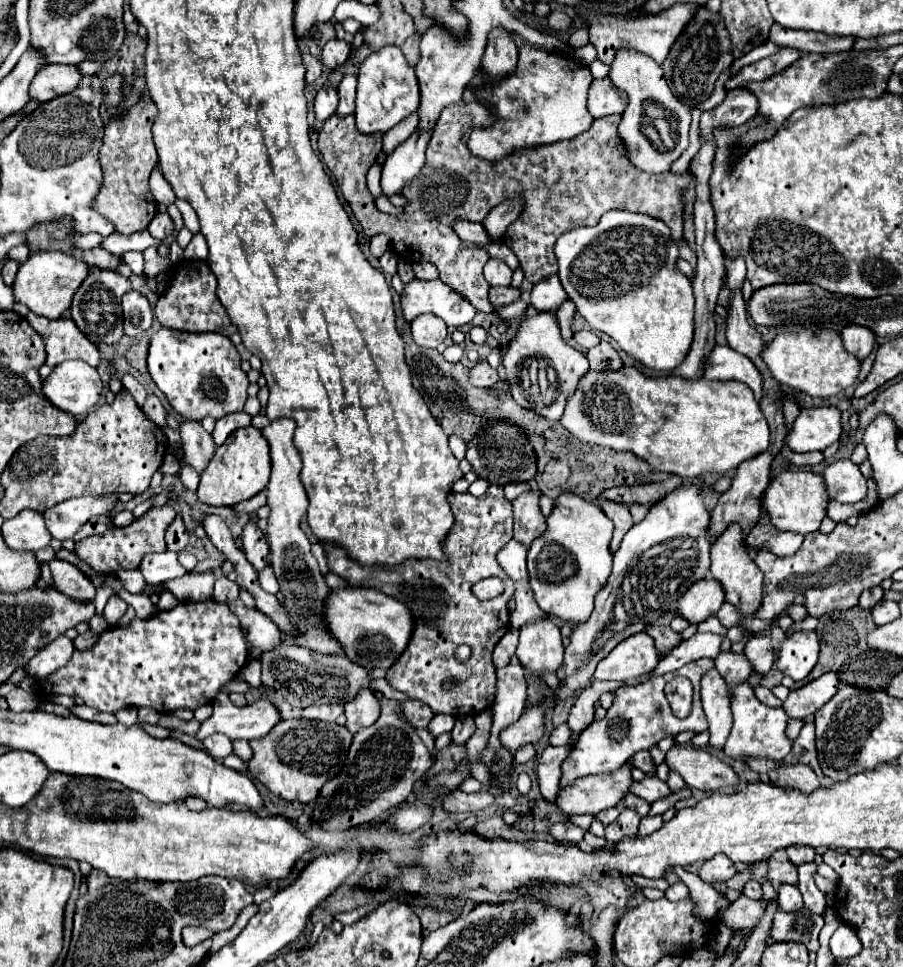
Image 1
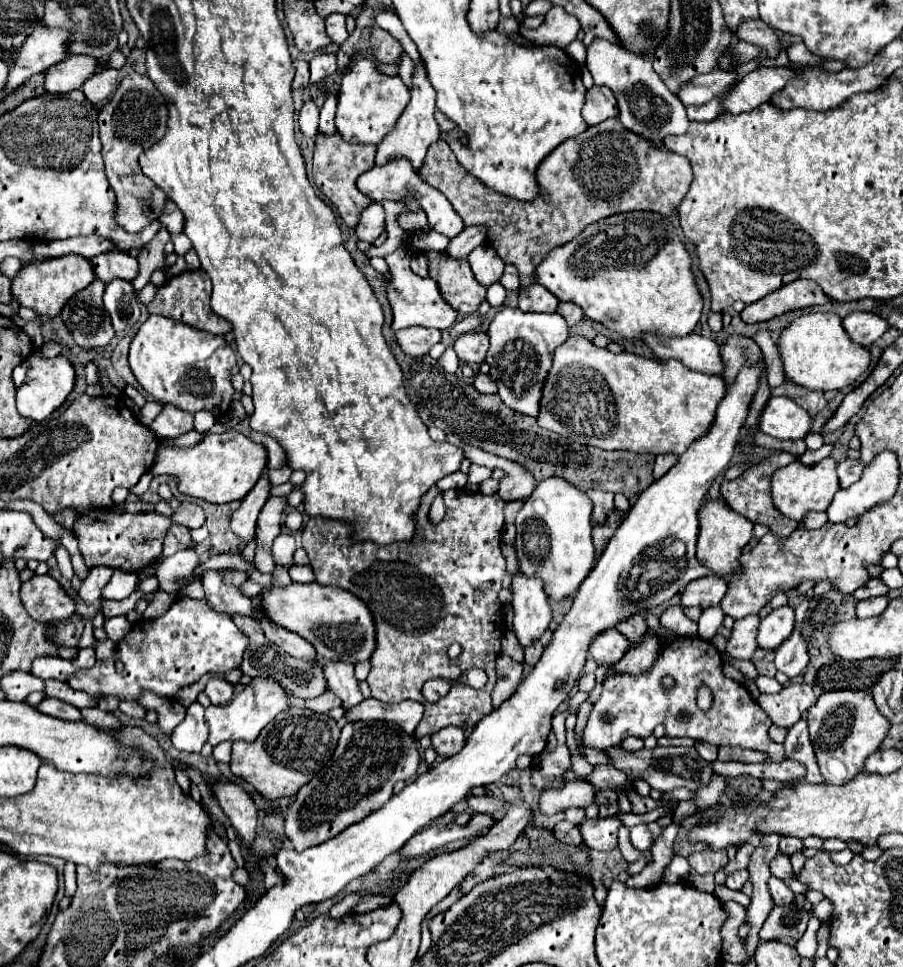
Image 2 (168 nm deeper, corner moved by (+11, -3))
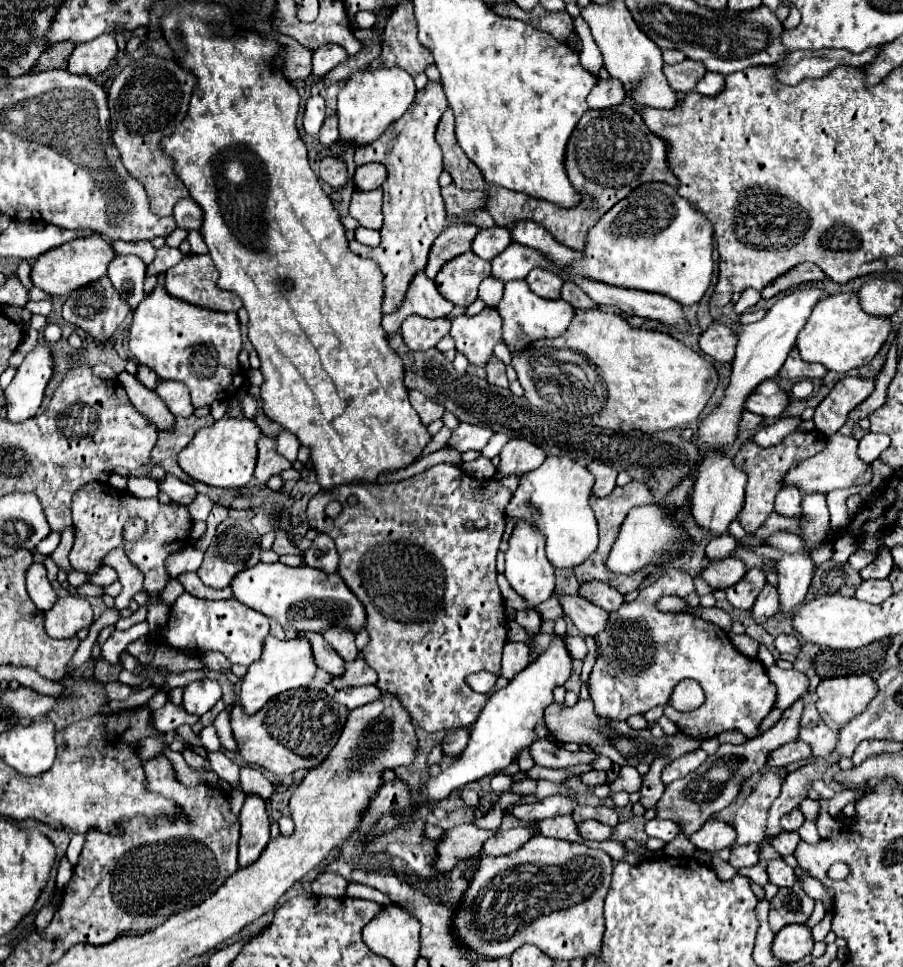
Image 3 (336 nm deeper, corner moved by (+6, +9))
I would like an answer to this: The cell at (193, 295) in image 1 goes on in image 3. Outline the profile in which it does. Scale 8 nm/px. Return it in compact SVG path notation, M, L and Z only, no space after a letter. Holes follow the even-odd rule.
M188 254L184 256L184 260L176 266L172 266L168 272L166 272L166 284L164 288L180 298L180 300L186 300L190 304L196 304L196 306L202 306L202 308L210 308L210 310L220 310L220 312L238 312L242 308L242 300L232 294L232 292L226 292L222 288L218 288L218 270L212 262L212 258L208 254Z

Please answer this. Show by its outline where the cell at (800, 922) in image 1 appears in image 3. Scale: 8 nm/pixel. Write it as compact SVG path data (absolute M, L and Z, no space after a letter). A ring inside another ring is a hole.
M800 880L792 888L780 888L770 900L770 926L776 934L786 924L804 924L814 910L814 900L802 890Z

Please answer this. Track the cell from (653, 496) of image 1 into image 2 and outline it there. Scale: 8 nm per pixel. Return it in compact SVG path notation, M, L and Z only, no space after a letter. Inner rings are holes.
M659 456L655 460L655 468L653 468L653 480L659 480L661 476L665 476L665 472L671 470L671 466L675 466L677 456Z

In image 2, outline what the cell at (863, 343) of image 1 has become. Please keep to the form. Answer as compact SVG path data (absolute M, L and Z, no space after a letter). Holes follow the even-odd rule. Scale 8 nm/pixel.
M853 312L843 320L843 328L853 342L867 348L887 330L887 324L871 312Z

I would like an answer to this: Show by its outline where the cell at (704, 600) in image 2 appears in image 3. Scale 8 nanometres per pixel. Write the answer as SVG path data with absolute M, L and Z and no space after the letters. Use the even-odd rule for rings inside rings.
M724 558L720 562L710 562L702 570L702 578L714 590L722 590L722 588L730 588L732 584L736 584L746 572L748 568L740 558Z

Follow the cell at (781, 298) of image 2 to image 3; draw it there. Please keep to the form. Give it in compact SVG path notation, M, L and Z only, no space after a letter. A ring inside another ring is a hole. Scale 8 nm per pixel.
M804 262L804 264L796 264L790 272L784 272L782 276L778 276L772 284L768 284L762 290L762 298L772 298L782 290L788 290L792 286L798 286L802 282L814 282L814 280L824 280L826 274L812 262Z

